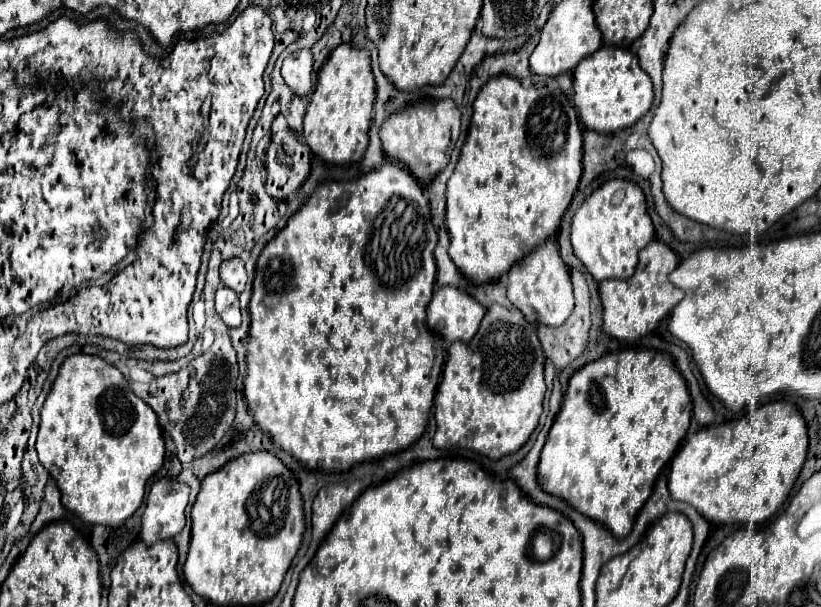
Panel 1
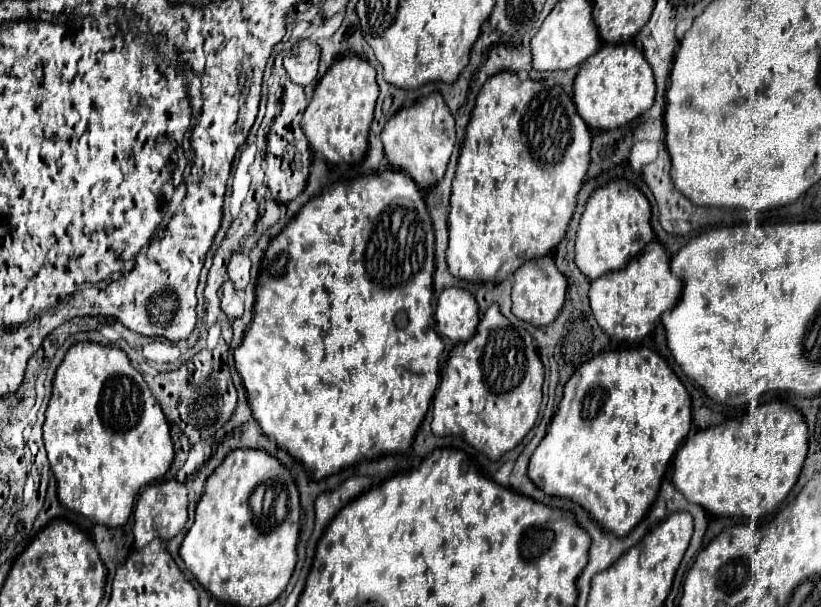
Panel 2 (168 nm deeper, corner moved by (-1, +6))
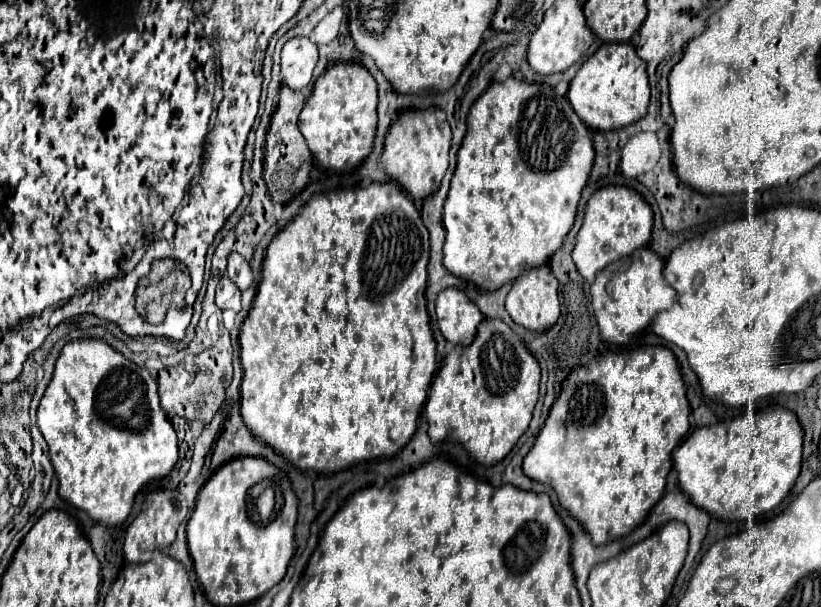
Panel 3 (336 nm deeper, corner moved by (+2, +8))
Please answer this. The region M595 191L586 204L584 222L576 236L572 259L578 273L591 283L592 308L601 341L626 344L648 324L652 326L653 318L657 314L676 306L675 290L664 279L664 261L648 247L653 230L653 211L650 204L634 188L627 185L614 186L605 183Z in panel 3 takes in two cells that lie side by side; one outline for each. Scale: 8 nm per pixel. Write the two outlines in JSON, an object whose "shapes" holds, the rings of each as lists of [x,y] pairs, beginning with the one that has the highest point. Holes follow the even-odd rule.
{"shapes":[[[[605,183],[595,191],[586,204],[584,222],[572,249],[574,265],[589,283],[609,264],[622,261],[634,250],[648,246],[653,230],[652,208],[634,188]]],[[[642,246],[622,261],[614,261],[594,277],[590,287],[593,313],[602,342],[626,344],[660,312],[676,306],[675,290],[663,276],[664,261],[648,246]]]]}

